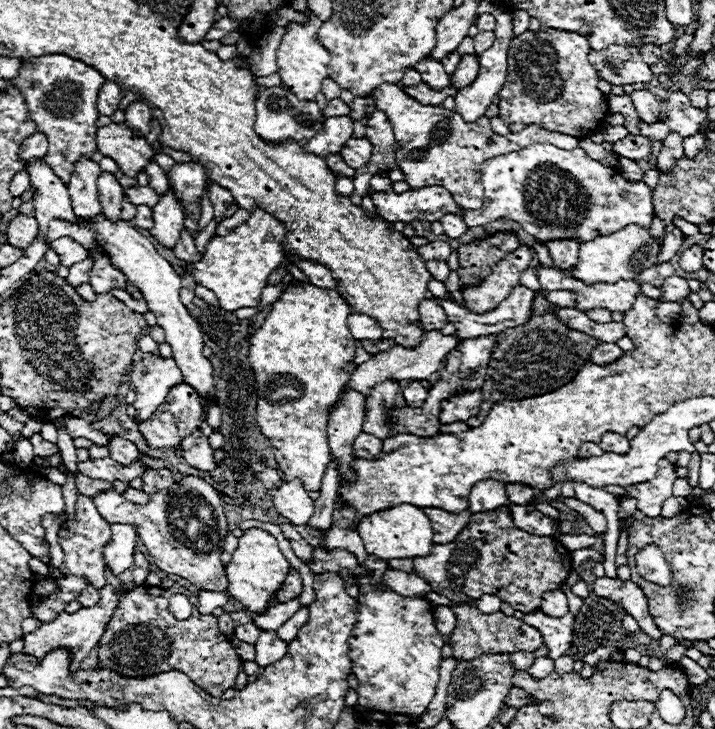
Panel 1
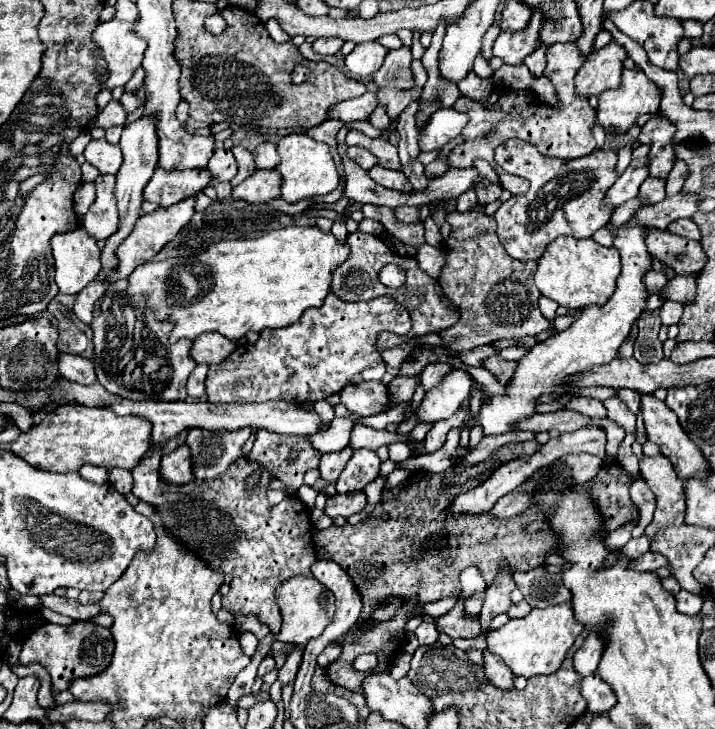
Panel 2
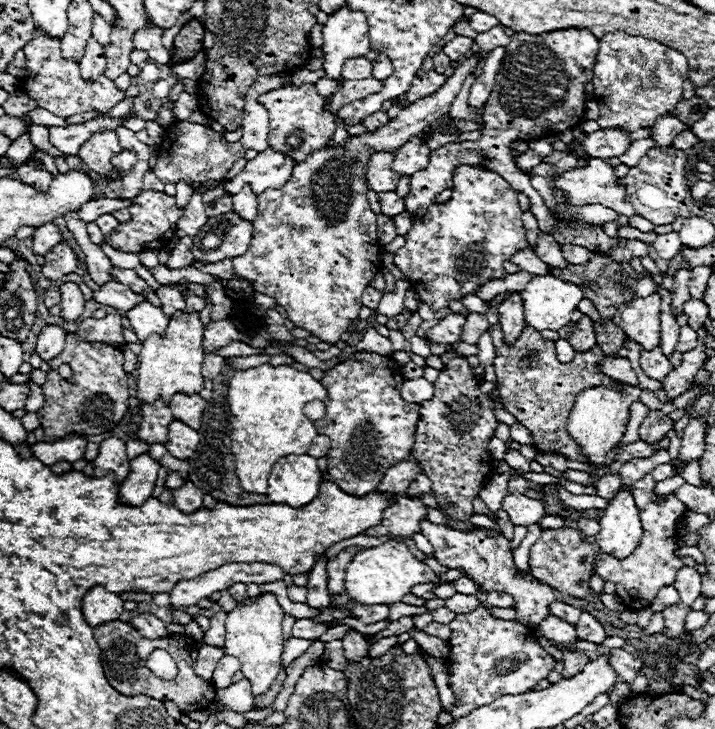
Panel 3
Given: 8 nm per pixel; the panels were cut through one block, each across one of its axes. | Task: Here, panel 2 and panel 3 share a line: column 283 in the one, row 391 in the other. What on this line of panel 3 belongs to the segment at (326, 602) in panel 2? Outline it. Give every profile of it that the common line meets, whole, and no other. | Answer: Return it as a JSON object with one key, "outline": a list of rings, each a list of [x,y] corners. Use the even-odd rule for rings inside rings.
{"outline":[[[598,386],[598,388],[588,388],[578,394],[572,414],[570,414],[568,432],[590,456],[590,464],[602,462],[606,452],[624,436],[626,422],[630,418],[630,404],[636,402],[640,398],[640,394],[642,394],[642,390],[638,386],[624,386],[624,390]]]}

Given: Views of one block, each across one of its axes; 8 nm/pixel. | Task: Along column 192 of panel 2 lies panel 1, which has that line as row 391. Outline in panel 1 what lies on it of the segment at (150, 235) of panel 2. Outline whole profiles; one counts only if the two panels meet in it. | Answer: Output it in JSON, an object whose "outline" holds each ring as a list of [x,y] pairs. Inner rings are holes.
{"outline":[[[100,216],[96,222],[92,224],[68,224],[68,222],[52,222],[48,236],[52,236],[52,240],[60,238],[60,236],[70,236],[76,238],[76,242],[80,242],[84,248],[94,246],[96,238],[100,238],[100,246],[104,250],[108,250],[112,264],[116,268],[120,268],[124,272],[124,276],[128,278],[130,284],[134,284],[146,304],[148,310],[156,316],[156,324],[160,328],[164,328],[166,334],[166,342],[172,346],[172,354],[174,354],[174,362],[182,372],[182,378],[188,386],[196,386],[196,392],[200,392],[202,396],[210,396],[214,400],[214,380],[212,380],[212,364],[208,358],[202,356],[202,332],[200,326],[194,322],[194,318],[188,314],[186,306],[180,302],[180,276],[174,272],[172,264],[168,260],[164,260],[158,250],[152,246],[152,242],[142,236],[136,228],[132,228],[128,222],[120,220],[120,222],[108,222],[104,216]]]}

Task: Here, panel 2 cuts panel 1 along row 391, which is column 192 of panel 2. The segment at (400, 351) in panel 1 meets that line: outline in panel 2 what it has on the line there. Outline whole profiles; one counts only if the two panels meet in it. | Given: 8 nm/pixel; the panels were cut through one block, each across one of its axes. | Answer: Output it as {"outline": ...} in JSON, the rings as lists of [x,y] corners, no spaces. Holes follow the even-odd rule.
{"outline":[[[126,292],[106,296],[102,314],[94,318],[92,330],[96,376],[108,392],[130,400],[144,400],[144,396],[154,400],[186,400],[186,380],[192,368],[196,368],[196,362],[190,356],[192,342],[168,342],[172,324],[158,322],[148,310],[144,296],[128,296]]]}

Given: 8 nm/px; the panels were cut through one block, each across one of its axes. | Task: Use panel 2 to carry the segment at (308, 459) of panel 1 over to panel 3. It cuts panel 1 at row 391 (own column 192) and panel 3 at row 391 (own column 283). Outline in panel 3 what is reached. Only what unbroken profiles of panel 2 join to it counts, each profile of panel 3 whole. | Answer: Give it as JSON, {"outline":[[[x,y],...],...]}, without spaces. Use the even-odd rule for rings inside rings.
{"outline":[[[260,364],[234,374],[228,388],[230,412],[234,416],[232,426],[246,430],[248,438],[234,442],[232,454],[236,456],[236,474],[246,492],[266,494],[266,478],[276,460],[288,454],[308,454],[318,432],[314,422],[304,416],[302,408],[304,404],[312,400],[324,400],[326,396],[326,388],[308,372],[300,372],[286,364]]]}

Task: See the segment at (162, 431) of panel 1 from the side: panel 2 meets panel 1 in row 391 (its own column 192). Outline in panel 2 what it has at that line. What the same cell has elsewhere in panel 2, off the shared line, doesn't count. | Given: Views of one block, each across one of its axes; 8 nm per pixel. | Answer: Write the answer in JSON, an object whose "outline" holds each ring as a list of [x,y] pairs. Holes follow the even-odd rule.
{"outline":[[[158,170],[144,188],[144,200],[158,206],[172,206],[188,196],[202,192],[212,174],[208,170],[188,170],[188,172],[164,172]]]}

